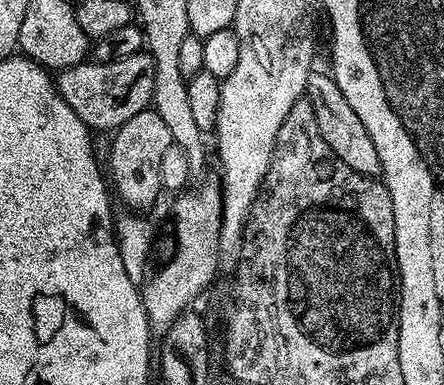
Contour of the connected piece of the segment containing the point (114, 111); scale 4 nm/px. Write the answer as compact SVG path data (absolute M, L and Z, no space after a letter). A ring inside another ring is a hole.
M141 50L130 54L130 58L118 58L105 64L75 64L73 68L63 69L55 77L54 83L66 106L70 106L70 110L74 110L78 118L82 118L87 128L97 133L111 133L130 122L134 114L151 105L154 90L154 58L148 55L147 51Z

